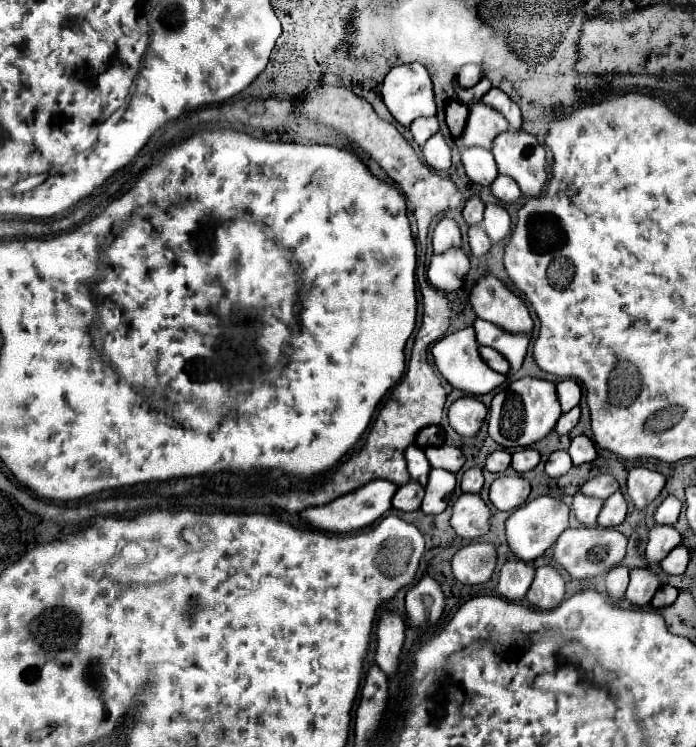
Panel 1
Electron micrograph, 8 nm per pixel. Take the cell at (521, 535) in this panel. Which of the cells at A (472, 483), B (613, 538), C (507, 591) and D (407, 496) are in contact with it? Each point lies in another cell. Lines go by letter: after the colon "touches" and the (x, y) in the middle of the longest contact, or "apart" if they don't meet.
A: apart
B: touches (560, 535)
C: touches (523, 560)
D: apart

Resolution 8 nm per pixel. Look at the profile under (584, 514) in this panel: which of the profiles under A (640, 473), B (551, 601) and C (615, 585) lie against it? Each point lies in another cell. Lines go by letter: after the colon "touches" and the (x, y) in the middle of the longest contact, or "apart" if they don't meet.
A: apart
B: apart
C: apart

